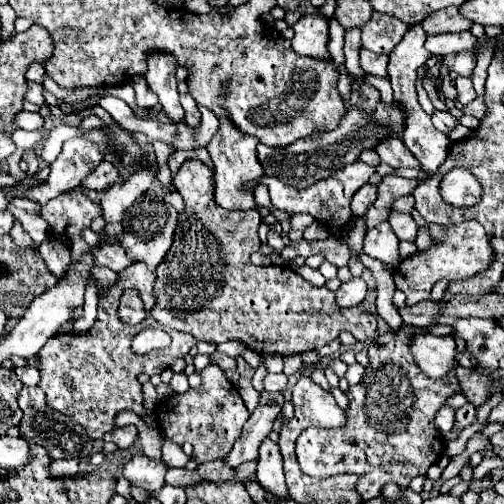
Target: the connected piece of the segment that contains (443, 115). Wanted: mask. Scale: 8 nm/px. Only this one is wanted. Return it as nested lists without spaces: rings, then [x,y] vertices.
[[[434,110],[434,114],[430,116],[432,118],[432,124],[434,124],[434,128],[436,130],[440,130],[440,132],[444,132],[444,134],[448,134],[456,124],[458,124],[458,120],[450,114],[450,112],[440,112],[440,110]]]

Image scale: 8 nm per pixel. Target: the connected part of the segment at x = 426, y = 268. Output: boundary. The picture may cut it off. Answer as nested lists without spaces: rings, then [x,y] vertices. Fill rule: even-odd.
[[[412,210],[412,218],[418,222],[418,226],[428,226],[434,246],[424,252],[416,252],[414,256],[406,258],[400,262],[400,272],[398,268],[394,270],[394,282],[396,288],[406,294],[406,306],[414,306],[422,300],[428,300],[434,284],[438,280],[466,280],[476,274],[482,274],[482,270],[488,270],[490,264],[494,262],[494,250],[486,238],[486,232],[476,220],[466,220],[454,226],[438,226],[438,224],[428,224],[416,210]]]

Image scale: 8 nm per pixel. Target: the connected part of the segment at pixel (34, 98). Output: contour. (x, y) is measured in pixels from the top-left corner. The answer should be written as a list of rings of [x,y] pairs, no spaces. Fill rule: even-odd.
[[[30,82],[30,84],[28,84],[28,94],[26,94],[26,100],[30,100],[32,104],[38,104],[38,106],[42,106],[42,104],[46,102],[42,92],[44,92],[44,90],[42,90],[42,86],[40,86],[40,84],[36,84],[36,82]]]

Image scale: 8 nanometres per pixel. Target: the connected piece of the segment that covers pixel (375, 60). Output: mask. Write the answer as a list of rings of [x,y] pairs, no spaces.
[[[360,50],[360,66],[364,68],[366,74],[374,74],[384,78],[386,76],[386,66],[388,66],[388,56],[384,54],[372,54],[370,50]]]

